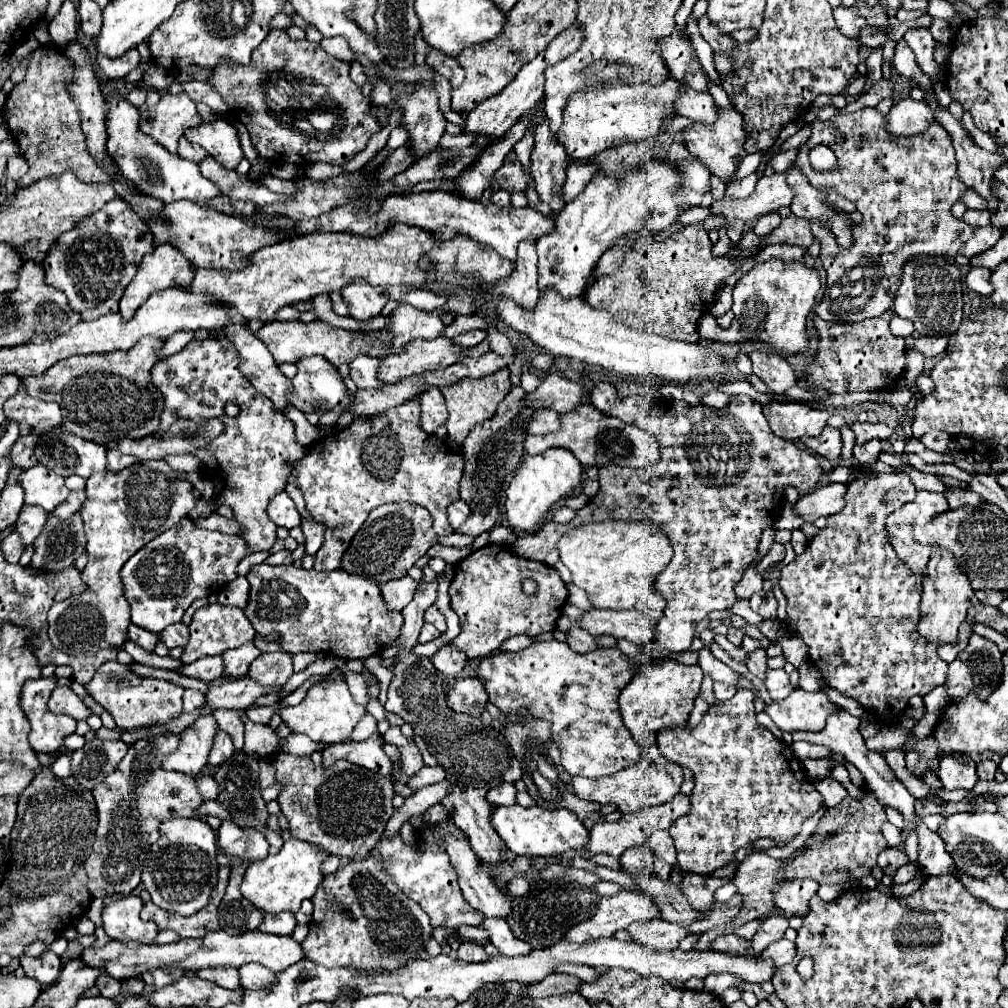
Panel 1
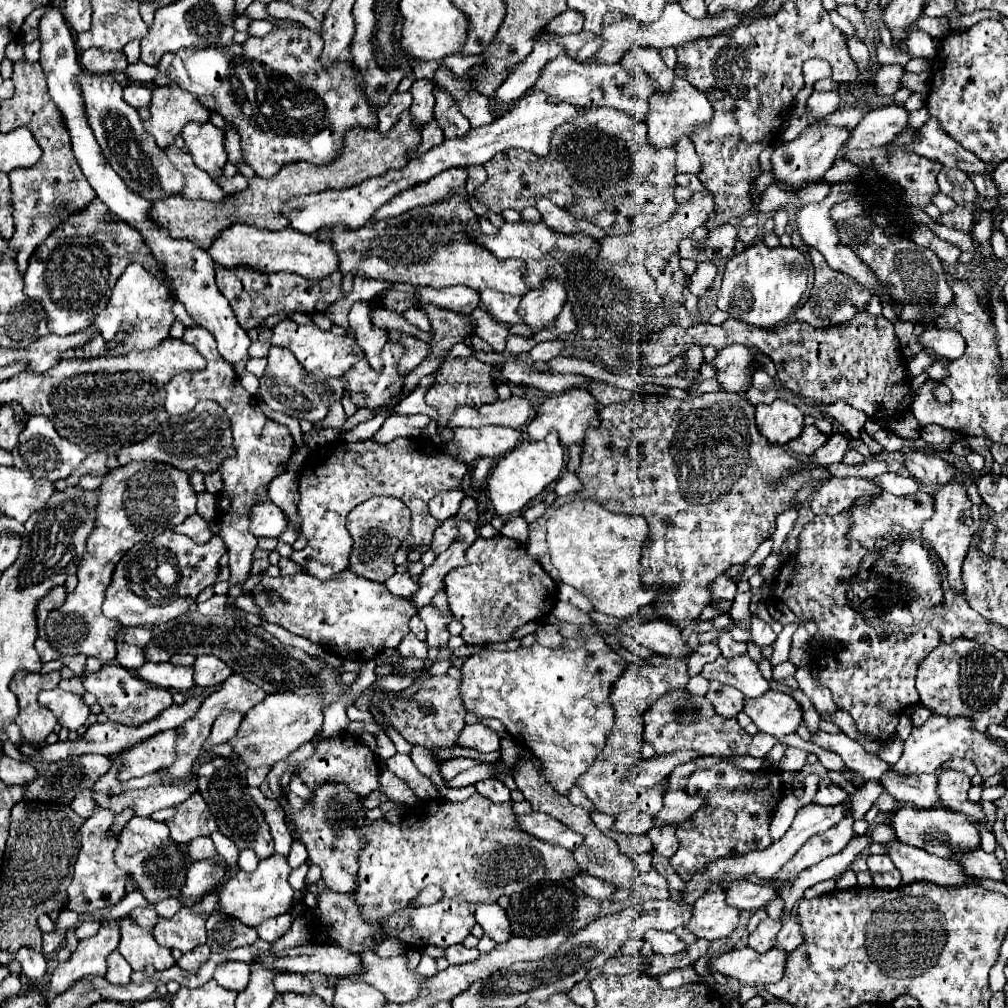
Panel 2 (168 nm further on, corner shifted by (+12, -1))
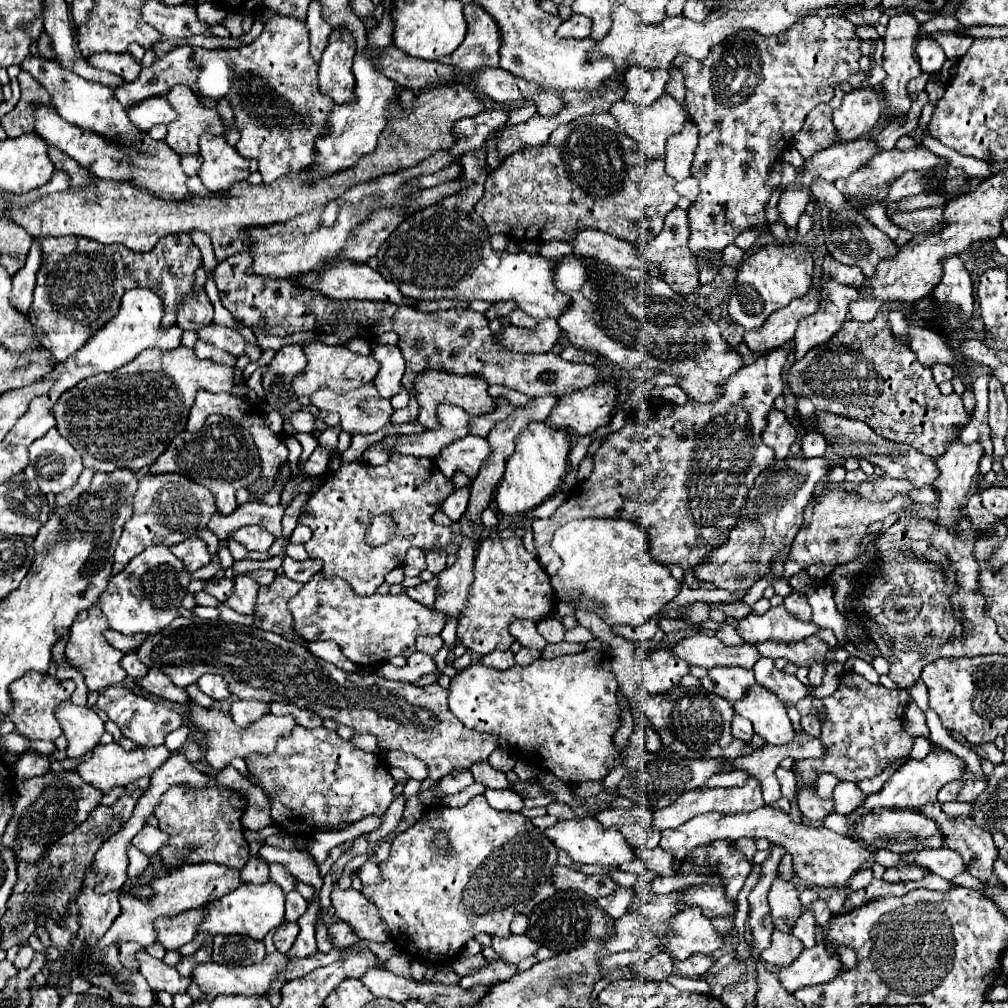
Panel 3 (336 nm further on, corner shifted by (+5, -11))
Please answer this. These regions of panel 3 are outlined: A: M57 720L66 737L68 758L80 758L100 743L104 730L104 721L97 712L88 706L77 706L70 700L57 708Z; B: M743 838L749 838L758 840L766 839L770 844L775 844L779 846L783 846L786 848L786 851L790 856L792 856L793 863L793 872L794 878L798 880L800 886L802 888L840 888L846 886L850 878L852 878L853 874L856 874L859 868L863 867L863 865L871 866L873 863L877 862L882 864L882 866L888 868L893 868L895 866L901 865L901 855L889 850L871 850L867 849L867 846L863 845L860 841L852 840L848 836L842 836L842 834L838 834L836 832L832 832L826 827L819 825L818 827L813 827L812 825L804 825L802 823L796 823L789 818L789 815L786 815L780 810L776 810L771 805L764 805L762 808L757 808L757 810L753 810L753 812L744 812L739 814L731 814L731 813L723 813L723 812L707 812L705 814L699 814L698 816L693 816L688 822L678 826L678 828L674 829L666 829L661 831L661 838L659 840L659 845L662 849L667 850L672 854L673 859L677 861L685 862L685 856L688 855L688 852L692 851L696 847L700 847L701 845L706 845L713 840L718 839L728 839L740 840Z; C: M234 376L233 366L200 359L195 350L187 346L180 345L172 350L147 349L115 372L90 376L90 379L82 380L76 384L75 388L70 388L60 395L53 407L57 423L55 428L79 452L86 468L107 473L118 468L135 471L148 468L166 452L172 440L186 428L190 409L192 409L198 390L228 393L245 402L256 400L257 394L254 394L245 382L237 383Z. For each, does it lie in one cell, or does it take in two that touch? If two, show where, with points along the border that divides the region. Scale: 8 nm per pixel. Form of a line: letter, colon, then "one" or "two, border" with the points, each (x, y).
A: one
B: one
C: one

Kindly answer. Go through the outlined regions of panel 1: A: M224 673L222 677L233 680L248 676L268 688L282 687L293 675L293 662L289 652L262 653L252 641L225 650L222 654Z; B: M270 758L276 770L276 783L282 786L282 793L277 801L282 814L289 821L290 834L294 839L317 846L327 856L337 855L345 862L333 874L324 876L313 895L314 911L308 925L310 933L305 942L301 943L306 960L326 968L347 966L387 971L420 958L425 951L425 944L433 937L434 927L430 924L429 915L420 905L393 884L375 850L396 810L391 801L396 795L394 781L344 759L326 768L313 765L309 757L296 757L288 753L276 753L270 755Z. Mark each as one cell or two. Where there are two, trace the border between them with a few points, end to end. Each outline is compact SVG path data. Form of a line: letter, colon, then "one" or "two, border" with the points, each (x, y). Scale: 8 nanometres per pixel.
A: two, border (262, 653), (248, 667), (247, 675)
B: two, border (374, 848), (360, 860), (344, 861)

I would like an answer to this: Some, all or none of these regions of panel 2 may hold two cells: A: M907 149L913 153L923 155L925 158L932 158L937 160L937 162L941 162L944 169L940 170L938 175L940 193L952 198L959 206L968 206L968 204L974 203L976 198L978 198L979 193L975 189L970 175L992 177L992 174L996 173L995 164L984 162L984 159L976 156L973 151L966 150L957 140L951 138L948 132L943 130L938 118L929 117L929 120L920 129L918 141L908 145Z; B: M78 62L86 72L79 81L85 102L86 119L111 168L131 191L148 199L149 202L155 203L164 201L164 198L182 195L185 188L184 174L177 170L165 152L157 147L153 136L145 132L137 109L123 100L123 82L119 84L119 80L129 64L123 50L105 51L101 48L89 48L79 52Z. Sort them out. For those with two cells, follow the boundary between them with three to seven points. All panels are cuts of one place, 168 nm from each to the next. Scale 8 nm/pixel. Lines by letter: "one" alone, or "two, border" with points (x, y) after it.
A: two, border (944, 168), (947, 166), (962, 169), (969, 175)
B: two, border (86, 73), (111, 73), (119, 77)

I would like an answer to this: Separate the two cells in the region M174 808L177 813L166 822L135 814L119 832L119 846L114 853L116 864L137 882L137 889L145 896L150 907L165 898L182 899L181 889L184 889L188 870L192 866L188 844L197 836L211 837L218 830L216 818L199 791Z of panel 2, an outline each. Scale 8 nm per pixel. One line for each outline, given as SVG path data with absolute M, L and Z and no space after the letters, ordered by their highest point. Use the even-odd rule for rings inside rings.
M199 791L174 808L177 813L166 820L166 823L171 839L178 845L188 846L197 836L211 837L211 834L218 830L216 818L209 811Z
M135 814L119 832L119 839L119 846L114 853L116 864L137 882L137 889L145 896L150 907L165 898L182 899L181 889L184 889L192 858L187 846L178 845L171 839L165 821L157 822Z

